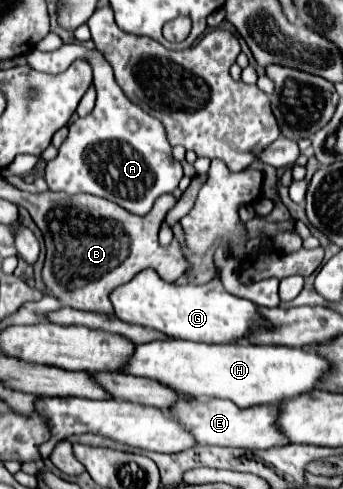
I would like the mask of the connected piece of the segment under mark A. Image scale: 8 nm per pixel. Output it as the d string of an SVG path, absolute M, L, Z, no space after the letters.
M62 45L52 53L42 53L38 49L28 53L28 65L46 73L60 73L74 59L90 59L92 63L94 87L98 93L96 107L88 117L70 125L70 135L62 143L58 157L48 161L44 179L52 191L66 191L68 195L90 193L134 215L146 215L160 195L172 193L178 187L182 165L172 157L172 147L162 123L124 95L114 79L110 63L100 51L90 51L82 45Z

